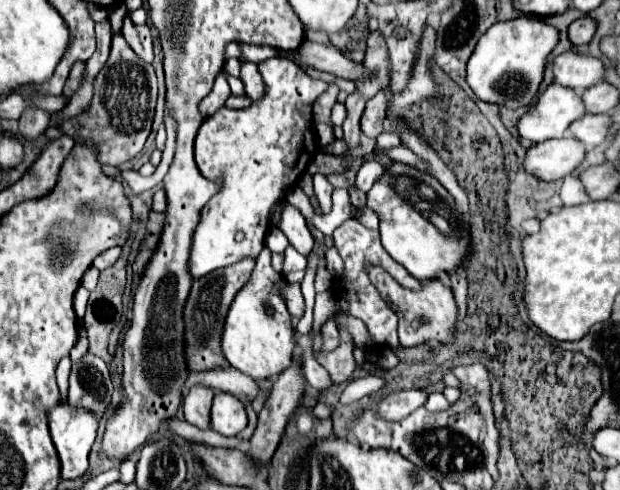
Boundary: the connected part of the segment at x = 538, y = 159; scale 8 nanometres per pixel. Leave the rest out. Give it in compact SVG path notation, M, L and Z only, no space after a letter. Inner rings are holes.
M571 136L553 138L527 148L523 168L539 180L559 180L571 174L585 158L585 146Z

